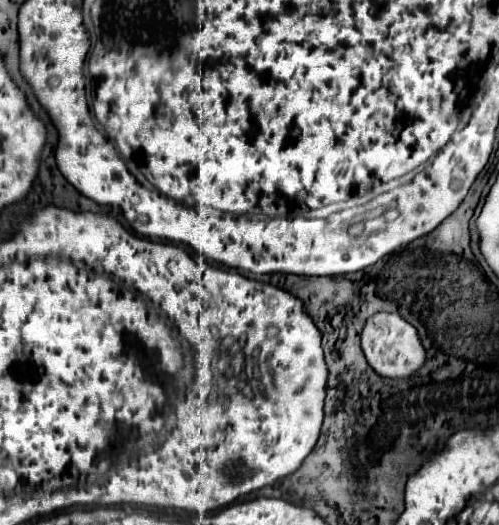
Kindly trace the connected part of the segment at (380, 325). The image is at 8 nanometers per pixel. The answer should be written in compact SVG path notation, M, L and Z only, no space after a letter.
M376 313L366 321L366 327L362 331L362 349L370 363L370 367L388 379L408 379L420 365L426 361L426 349L420 345L420 337L416 333L416 327L404 321L398 313Z

